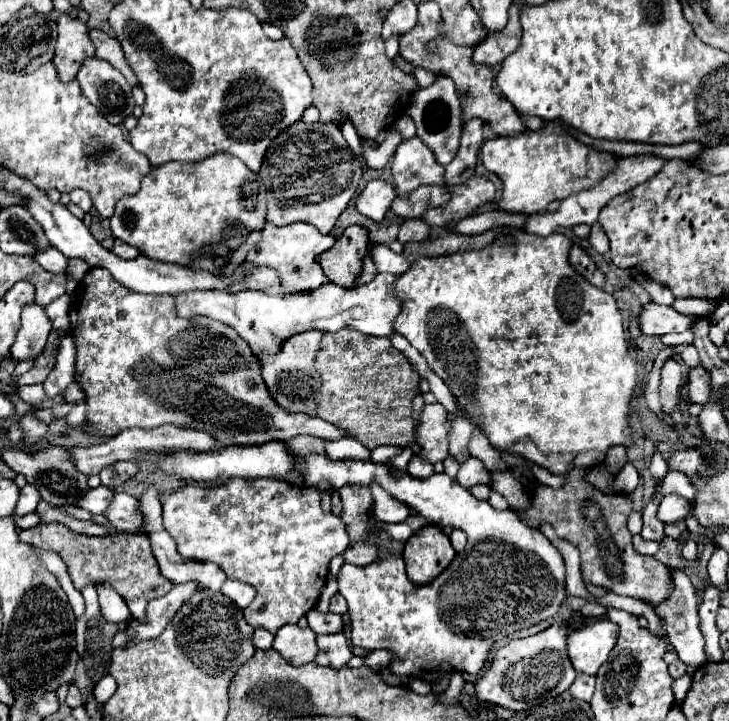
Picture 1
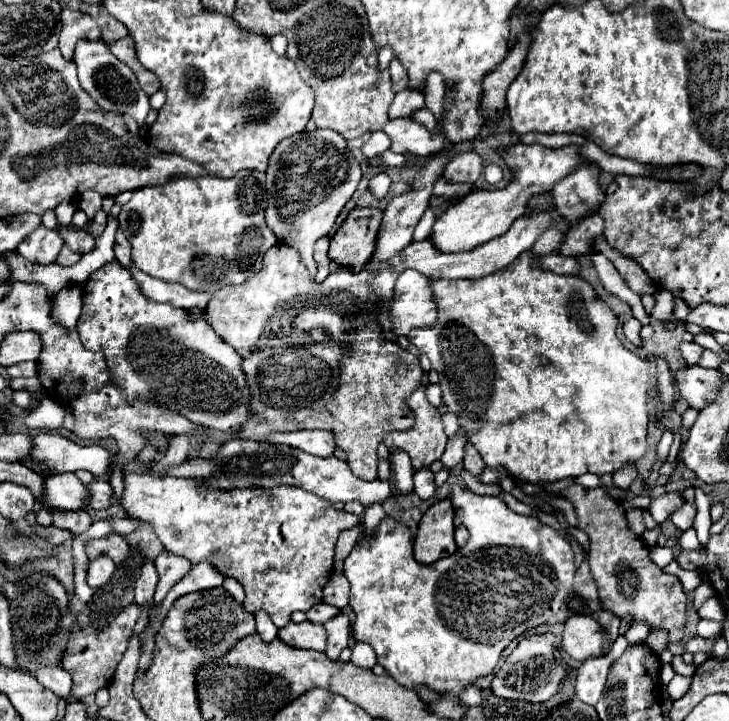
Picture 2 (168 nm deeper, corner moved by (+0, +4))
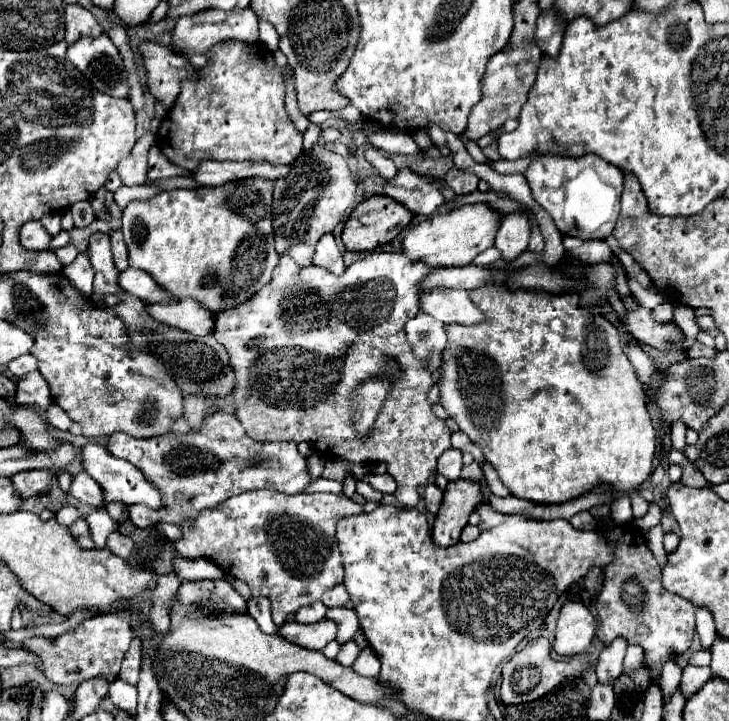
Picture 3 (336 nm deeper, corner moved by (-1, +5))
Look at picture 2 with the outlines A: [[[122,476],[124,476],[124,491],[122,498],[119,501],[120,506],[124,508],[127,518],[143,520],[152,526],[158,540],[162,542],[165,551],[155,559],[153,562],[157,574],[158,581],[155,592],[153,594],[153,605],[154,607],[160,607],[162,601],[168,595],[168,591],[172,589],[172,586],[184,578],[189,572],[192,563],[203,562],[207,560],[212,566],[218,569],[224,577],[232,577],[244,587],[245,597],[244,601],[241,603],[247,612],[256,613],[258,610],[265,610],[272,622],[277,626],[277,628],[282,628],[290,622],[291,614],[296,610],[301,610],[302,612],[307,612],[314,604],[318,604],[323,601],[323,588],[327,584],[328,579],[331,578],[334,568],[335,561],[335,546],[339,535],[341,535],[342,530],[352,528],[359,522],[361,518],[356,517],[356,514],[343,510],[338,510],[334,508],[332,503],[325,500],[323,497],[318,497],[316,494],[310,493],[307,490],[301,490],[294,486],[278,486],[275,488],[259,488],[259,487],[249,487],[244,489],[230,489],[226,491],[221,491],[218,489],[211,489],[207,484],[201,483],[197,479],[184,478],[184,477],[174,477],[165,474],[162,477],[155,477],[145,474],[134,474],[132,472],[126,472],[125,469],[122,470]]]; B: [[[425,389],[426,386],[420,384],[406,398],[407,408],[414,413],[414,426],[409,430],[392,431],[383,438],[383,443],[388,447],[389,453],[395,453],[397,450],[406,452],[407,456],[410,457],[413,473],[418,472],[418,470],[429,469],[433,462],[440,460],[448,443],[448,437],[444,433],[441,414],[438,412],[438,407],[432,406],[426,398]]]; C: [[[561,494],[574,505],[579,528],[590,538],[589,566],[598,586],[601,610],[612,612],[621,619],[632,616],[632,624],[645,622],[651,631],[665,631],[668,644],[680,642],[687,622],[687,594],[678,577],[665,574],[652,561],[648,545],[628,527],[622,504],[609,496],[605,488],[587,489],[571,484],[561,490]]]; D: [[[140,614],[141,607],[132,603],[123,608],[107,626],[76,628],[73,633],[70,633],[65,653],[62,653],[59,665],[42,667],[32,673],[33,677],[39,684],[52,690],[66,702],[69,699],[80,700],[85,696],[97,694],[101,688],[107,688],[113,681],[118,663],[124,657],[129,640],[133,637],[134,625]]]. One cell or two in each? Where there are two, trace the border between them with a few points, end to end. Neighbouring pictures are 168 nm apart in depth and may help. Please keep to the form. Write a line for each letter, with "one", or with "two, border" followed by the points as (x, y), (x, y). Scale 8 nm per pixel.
A: two, border (165, 551), (185, 557), (191, 563)
B: one
C: one
D: two, border (58, 665), (71, 677), (70, 694), (73, 698)

